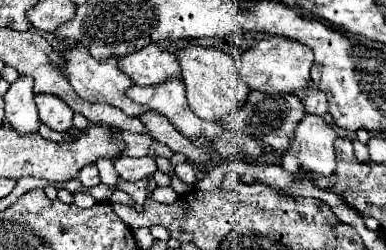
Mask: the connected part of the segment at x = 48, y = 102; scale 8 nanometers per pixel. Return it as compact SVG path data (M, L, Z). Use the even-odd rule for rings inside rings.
M37 94L35 104L39 110L39 118L43 124L57 132L67 132L73 126L73 110L63 104L57 96L51 94Z

